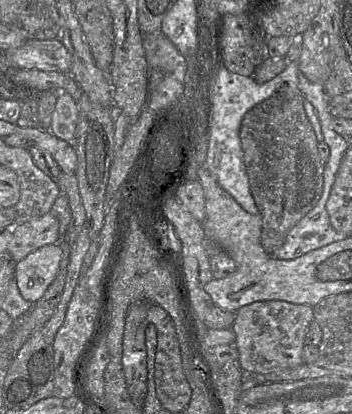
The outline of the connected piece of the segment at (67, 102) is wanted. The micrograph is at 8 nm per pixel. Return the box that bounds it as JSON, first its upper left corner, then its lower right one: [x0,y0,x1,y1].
[49,89,78,142]

